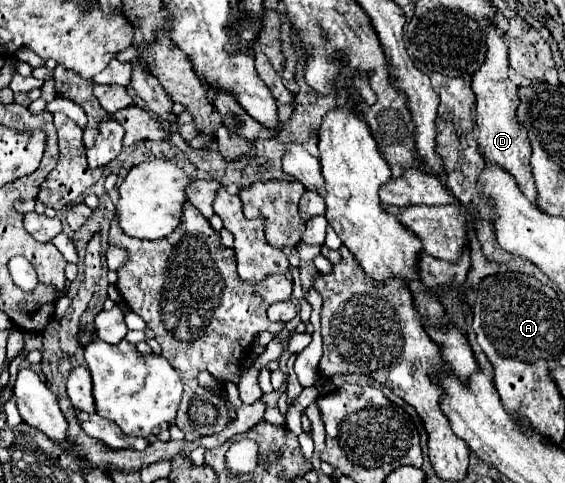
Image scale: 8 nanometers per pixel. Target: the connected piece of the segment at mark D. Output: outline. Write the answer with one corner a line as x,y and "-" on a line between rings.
485,54
483,66
473,74
471,88
477,98
477,128
479,128
479,146
483,152
483,158
489,162
499,164
503,170
515,176
519,188
523,194
535,202
537,190
535,180
531,176
531,164
529,164
529,140
525,136
525,128
517,124
517,86
509,80
509,54

